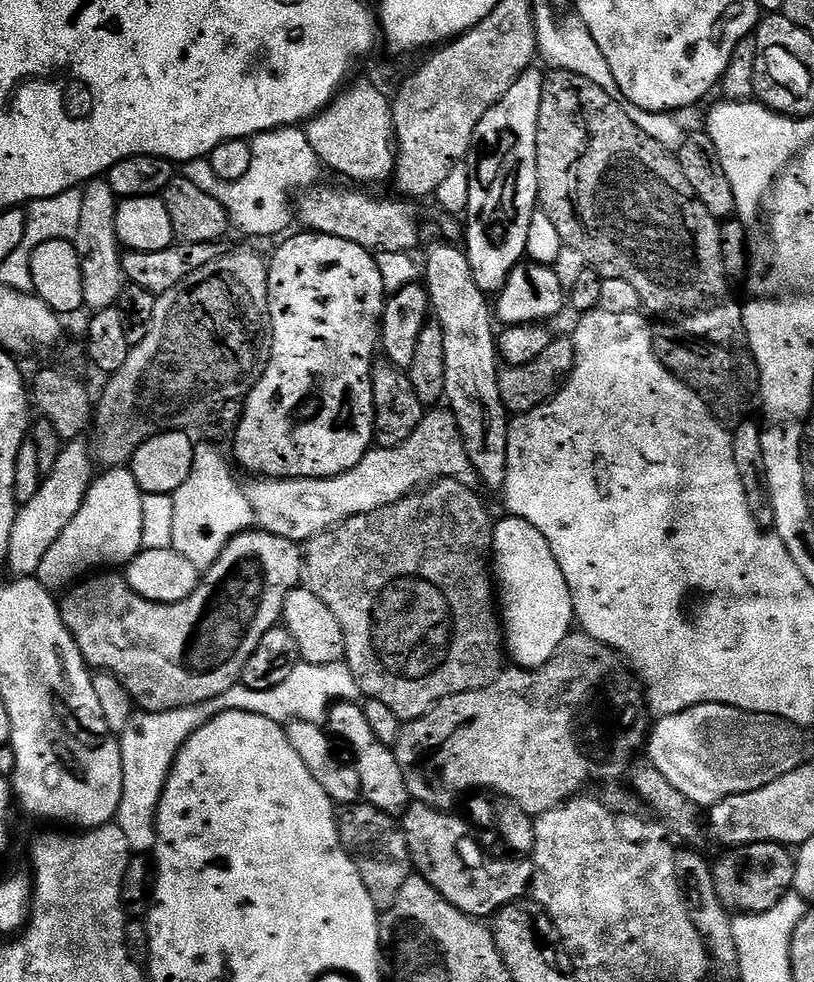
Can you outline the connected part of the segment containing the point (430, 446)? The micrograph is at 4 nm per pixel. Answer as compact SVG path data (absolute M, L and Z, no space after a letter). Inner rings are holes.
M440 410L425 414L418 430L414 430L406 442L393 448L373 447L358 466L337 476L310 480L253 479L248 492L246 488L246 504L251 519L252 516L256 519L255 527L278 538L307 542L358 514L390 506L421 486L442 479L471 481L474 476L472 463L460 439L456 418L451 411L436 411Z

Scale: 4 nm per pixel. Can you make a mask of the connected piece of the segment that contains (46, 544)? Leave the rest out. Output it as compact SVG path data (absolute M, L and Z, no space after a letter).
M83 439L73 440L61 447L58 462L54 462L54 470L47 472L41 479L38 494L34 494L34 498L30 498L30 502L19 505L14 518L14 526L10 530L8 562L6 565L7 571L12 571L11 575L13 577L35 577L38 566L42 566L42 558L46 558L46 550L50 550L50 546L54 546L54 542L58 542L58 534L62 534L62 530L66 530L66 526L70 526L74 514L78 514L78 510L88 493L88 487L92 485L94 479L92 468L94 469L92 454L89 445Z

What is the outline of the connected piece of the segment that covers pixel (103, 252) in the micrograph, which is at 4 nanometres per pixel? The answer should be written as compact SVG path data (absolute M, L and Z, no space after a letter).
M97 178L83 185L82 215L78 221L78 234L74 243L82 266L84 308L88 310L113 307L119 301L126 283L124 271L120 265L122 245L116 237L117 203L118 197L107 179Z

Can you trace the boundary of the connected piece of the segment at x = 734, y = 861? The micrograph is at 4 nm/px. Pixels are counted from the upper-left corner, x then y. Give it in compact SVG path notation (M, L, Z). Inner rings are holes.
M758 842L743 844L741 848L729 847L727 851L720 861L715 861L712 877L718 898L729 913L765 912L793 891L797 857L785 845Z

